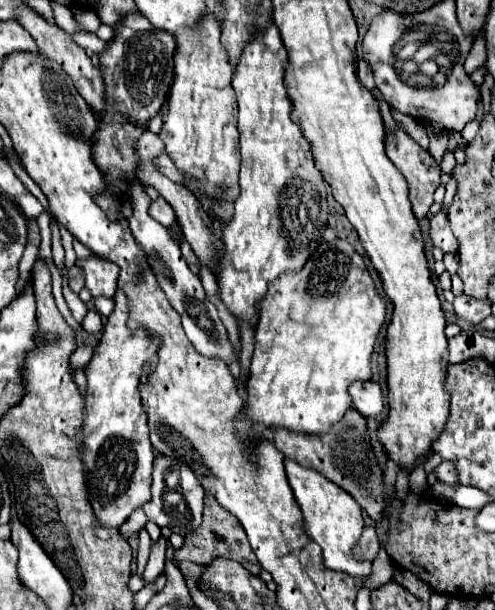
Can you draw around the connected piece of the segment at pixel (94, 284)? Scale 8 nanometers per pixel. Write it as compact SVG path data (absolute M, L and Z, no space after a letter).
M92 256L88 260L78 260L78 264L84 268L86 288L92 292L94 298L114 296L118 288L118 266L114 262Z

